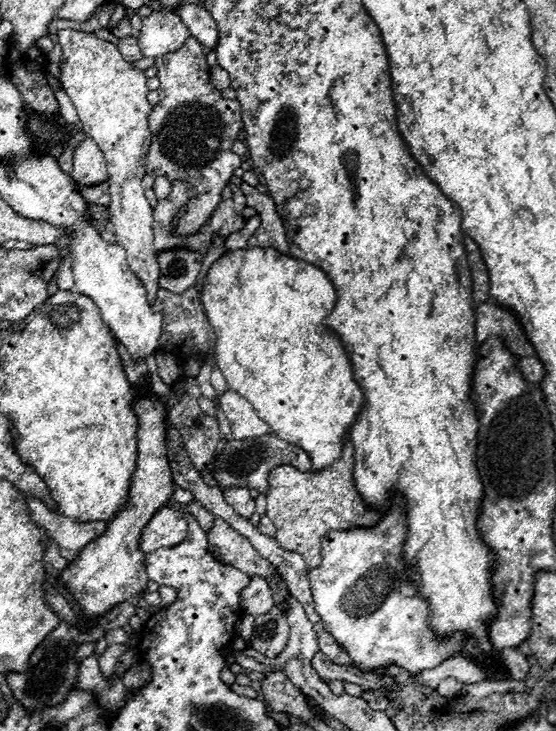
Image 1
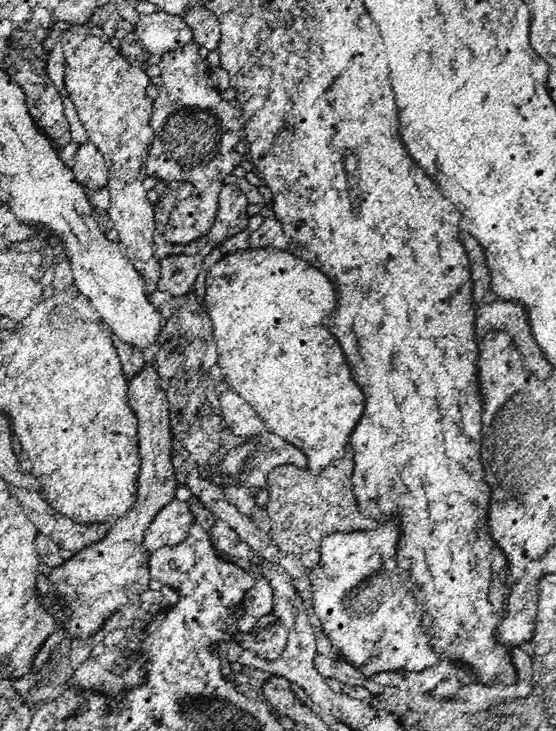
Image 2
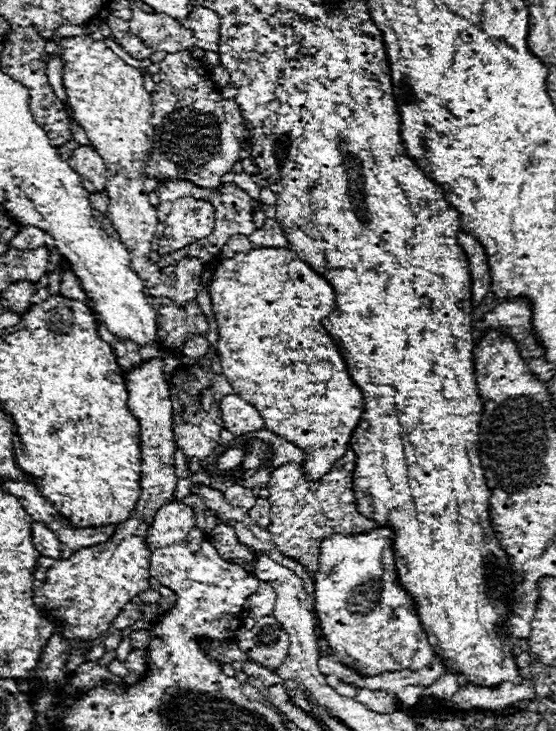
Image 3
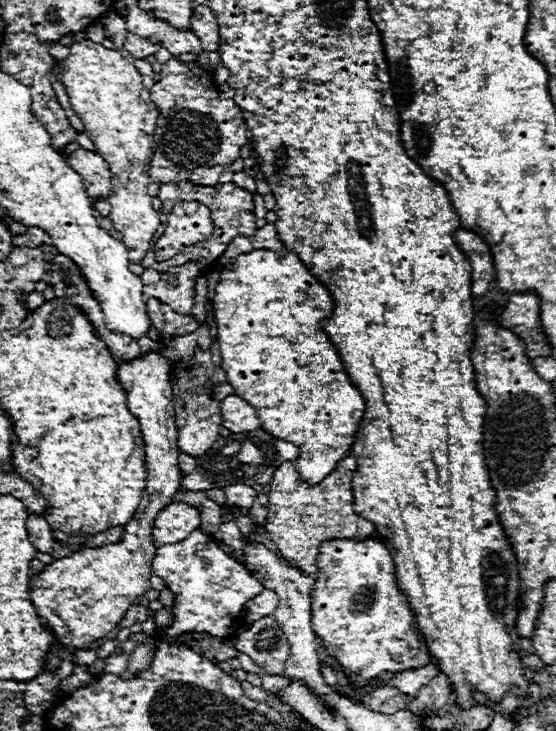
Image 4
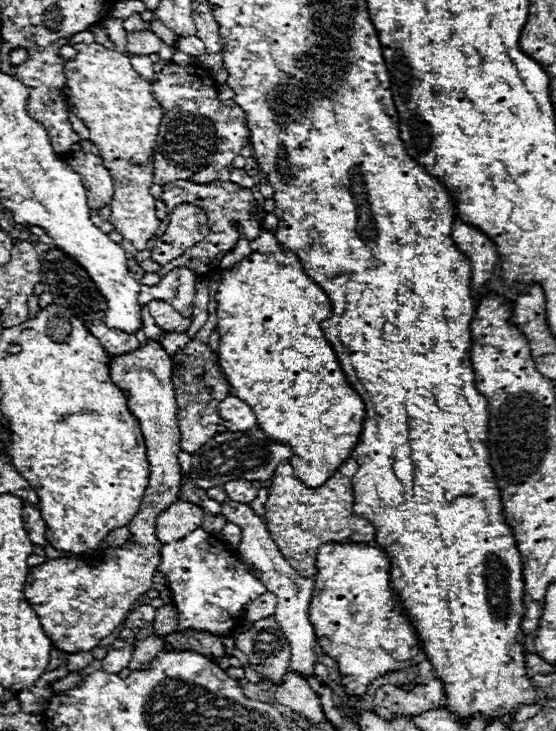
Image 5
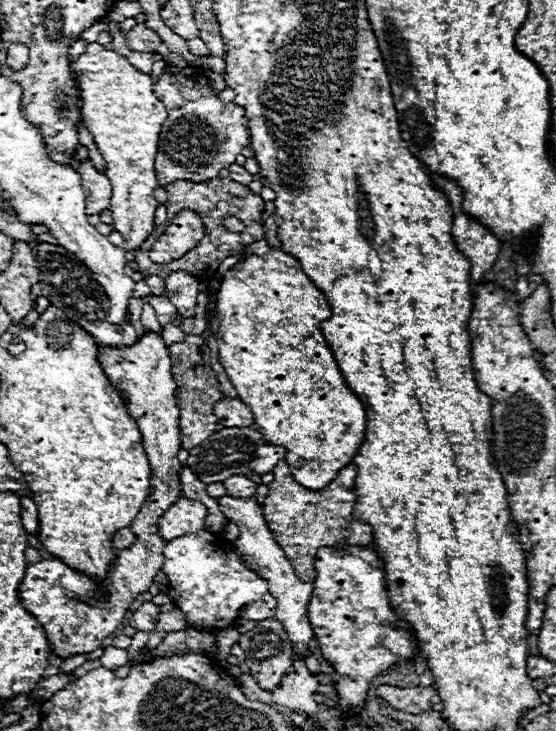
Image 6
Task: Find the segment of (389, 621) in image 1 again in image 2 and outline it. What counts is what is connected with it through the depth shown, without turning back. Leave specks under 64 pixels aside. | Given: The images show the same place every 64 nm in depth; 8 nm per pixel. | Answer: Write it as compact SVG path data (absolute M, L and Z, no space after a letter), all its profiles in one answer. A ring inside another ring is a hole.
M396 520L374 530L352 534L328 534L322 542L320 566L310 572L316 614L336 654L352 662L360 672L380 670L424 670L440 660L422 624L422 606L412 590L400 580L396 564L398 526Z

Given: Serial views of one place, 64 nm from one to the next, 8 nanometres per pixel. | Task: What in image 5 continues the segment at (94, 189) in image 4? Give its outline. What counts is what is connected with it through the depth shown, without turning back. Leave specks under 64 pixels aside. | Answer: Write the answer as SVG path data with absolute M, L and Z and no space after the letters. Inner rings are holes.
M72 152L68 156L68 162L72 162L72 168L80 174L80 178L84 178L90 210L100 210L102 206L108 206L112 200L112 178L104 168L102 158L94 154Z

